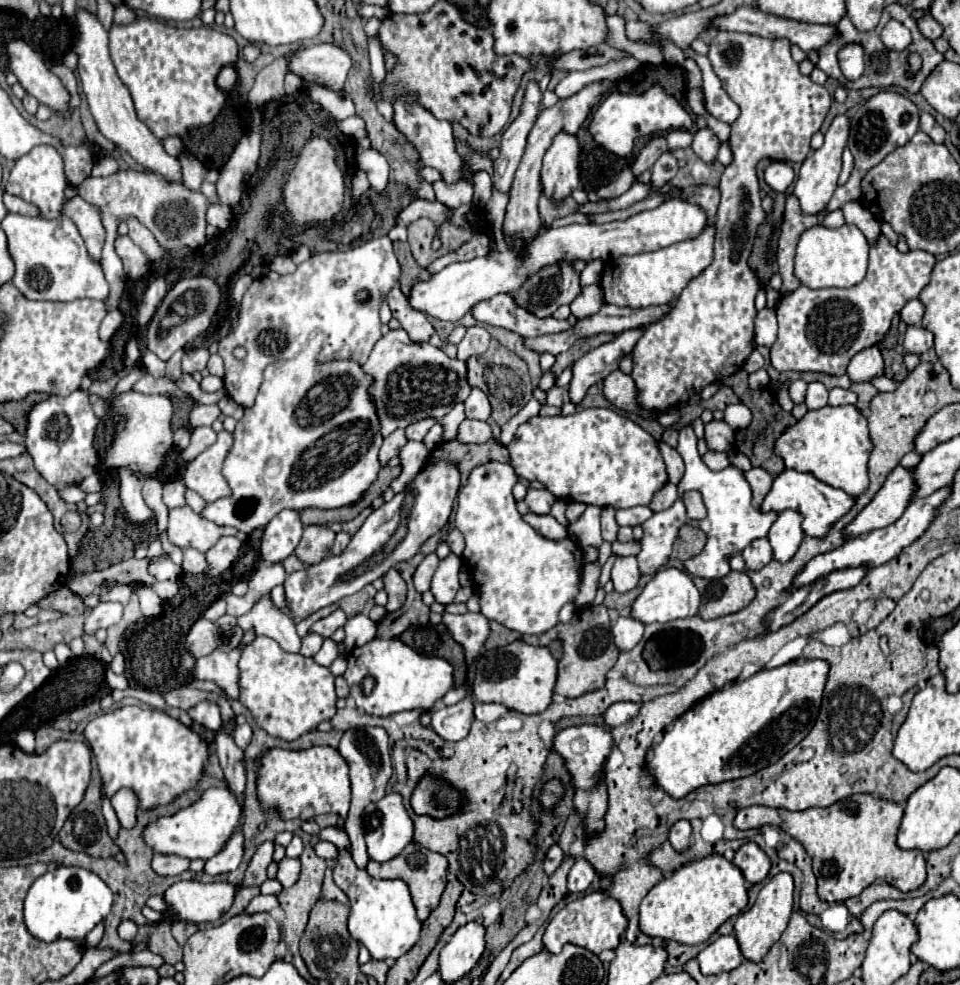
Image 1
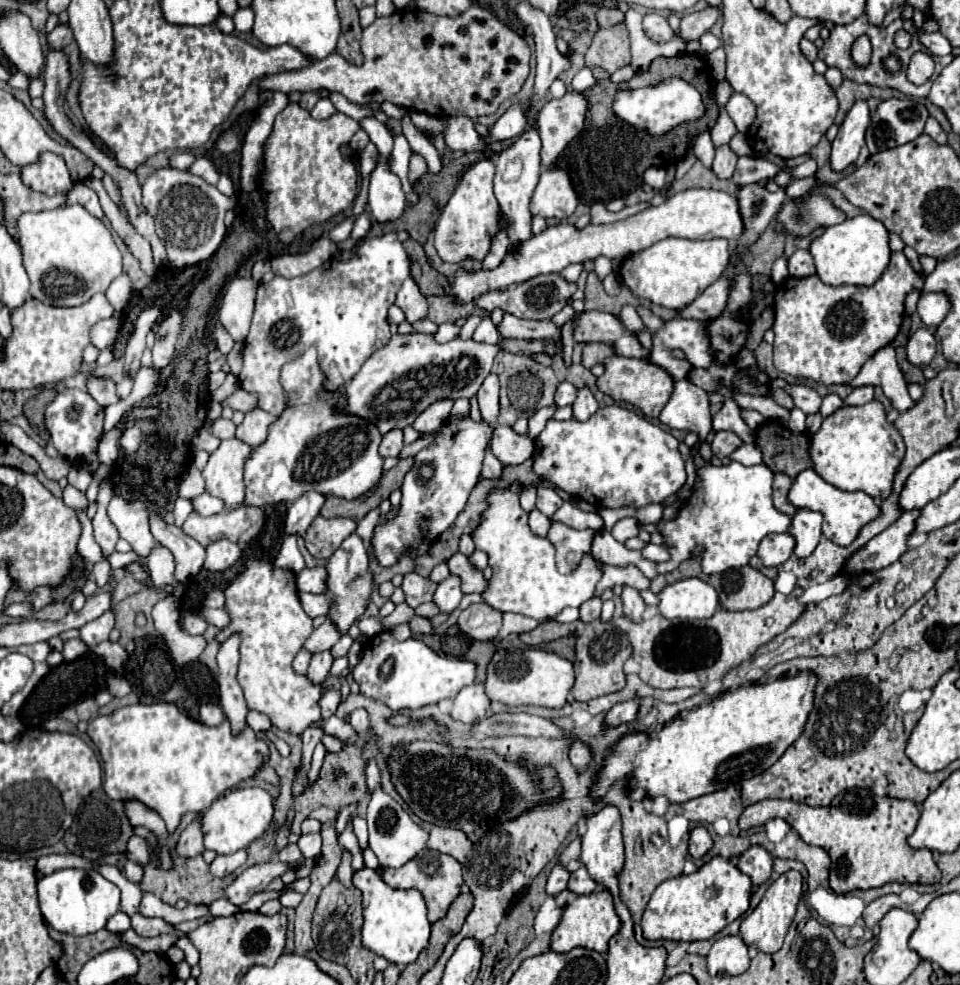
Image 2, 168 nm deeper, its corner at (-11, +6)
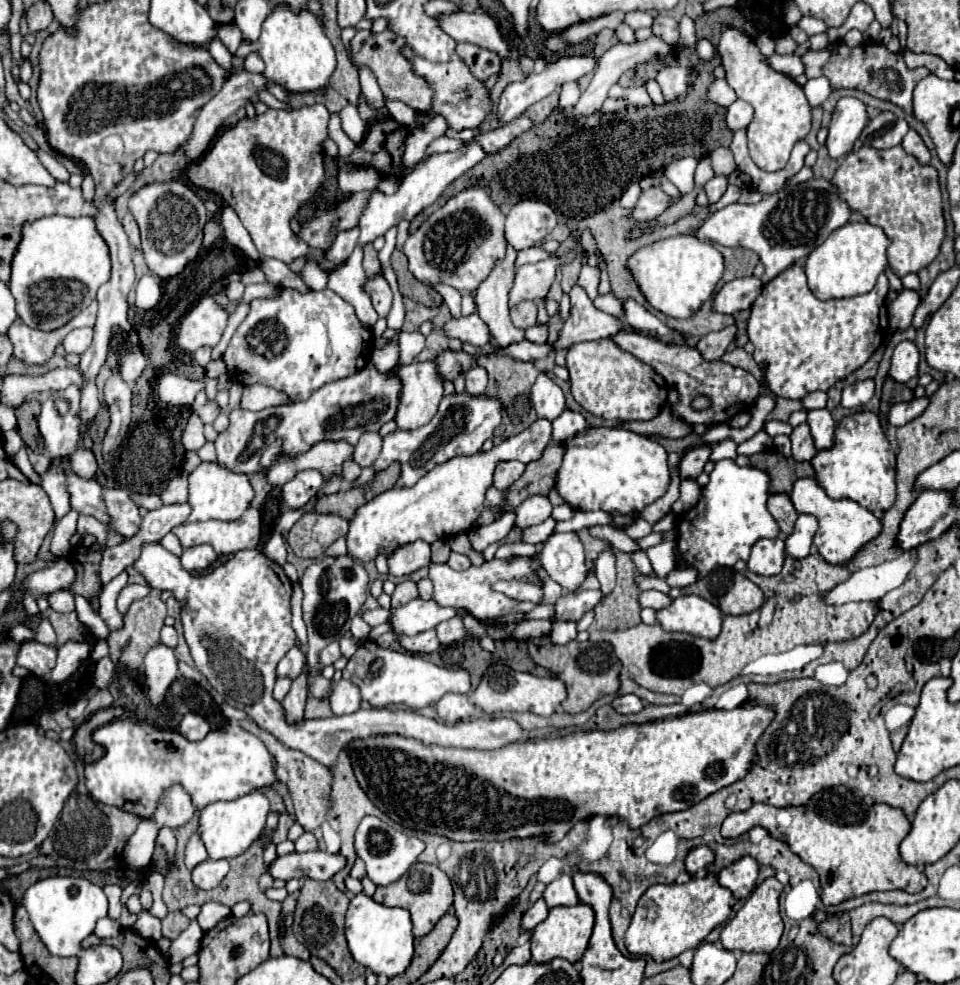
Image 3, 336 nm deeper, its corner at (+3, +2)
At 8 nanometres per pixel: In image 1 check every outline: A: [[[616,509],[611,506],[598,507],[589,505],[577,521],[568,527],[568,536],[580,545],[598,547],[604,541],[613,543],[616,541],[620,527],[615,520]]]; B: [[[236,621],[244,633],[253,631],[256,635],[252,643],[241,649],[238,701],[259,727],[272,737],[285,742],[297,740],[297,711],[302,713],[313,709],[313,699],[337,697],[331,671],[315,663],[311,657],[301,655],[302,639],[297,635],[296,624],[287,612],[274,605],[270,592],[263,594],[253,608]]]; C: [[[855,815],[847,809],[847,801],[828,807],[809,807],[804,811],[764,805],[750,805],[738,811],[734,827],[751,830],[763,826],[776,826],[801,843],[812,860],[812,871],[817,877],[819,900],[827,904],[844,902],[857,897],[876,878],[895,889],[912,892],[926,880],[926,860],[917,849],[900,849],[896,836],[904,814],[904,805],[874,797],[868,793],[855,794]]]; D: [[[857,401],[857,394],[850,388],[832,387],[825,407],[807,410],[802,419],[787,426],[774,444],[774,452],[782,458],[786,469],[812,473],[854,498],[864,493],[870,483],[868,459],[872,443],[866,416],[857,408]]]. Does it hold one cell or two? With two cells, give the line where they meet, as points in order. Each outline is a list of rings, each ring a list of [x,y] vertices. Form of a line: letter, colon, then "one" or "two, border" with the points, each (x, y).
A: two, border (603, 507), (599, 518), (599, 527), (603, 541)
B: two, border (256, 637), (260, 635), (269, 636), (284, 650), (299, 652)
C: one
D: two, border (827, 404), (841, 404), (855, 404)

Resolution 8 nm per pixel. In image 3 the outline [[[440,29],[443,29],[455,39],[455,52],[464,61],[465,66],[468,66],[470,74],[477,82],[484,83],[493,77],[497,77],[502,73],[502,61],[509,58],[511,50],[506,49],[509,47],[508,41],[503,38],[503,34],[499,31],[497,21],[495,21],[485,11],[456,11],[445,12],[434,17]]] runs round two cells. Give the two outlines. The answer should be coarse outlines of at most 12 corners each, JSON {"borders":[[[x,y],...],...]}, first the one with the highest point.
{"borders":[[[485,11],[434,17],[456,42],[488,48],[504,59],[511,50]],[[457,42],[455,52],[477,82],[502,73],[504,58],[488,48]]]}

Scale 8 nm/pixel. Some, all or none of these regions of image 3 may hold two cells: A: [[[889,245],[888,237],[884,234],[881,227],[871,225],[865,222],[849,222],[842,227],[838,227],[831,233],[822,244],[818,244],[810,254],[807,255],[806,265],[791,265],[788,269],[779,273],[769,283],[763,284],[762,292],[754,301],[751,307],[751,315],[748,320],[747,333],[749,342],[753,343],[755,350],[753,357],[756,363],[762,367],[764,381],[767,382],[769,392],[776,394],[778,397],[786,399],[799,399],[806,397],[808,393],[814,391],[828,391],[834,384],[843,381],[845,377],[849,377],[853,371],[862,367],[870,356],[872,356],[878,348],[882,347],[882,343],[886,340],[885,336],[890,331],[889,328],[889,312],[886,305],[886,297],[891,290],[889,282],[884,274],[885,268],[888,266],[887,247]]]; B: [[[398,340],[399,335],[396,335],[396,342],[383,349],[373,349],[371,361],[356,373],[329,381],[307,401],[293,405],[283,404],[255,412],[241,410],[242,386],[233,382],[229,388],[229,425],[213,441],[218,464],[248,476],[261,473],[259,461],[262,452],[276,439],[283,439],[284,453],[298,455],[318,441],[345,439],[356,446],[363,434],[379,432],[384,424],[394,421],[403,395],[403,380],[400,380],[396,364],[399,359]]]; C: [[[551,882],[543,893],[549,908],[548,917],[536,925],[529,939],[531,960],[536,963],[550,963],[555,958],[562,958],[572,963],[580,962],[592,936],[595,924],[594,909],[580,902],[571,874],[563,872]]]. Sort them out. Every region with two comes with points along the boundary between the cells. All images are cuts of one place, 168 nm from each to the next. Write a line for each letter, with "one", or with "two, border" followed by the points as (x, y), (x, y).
A: two, border (804, 268), (808, 288), (822, 300), (867, 292), (883, 272)
B: two, border (371, 359), (373, 364), (383, 372), (393, 367), (396, 369)
C: two, border (581, 902), (572, 905), (562, 904), (549, 909)

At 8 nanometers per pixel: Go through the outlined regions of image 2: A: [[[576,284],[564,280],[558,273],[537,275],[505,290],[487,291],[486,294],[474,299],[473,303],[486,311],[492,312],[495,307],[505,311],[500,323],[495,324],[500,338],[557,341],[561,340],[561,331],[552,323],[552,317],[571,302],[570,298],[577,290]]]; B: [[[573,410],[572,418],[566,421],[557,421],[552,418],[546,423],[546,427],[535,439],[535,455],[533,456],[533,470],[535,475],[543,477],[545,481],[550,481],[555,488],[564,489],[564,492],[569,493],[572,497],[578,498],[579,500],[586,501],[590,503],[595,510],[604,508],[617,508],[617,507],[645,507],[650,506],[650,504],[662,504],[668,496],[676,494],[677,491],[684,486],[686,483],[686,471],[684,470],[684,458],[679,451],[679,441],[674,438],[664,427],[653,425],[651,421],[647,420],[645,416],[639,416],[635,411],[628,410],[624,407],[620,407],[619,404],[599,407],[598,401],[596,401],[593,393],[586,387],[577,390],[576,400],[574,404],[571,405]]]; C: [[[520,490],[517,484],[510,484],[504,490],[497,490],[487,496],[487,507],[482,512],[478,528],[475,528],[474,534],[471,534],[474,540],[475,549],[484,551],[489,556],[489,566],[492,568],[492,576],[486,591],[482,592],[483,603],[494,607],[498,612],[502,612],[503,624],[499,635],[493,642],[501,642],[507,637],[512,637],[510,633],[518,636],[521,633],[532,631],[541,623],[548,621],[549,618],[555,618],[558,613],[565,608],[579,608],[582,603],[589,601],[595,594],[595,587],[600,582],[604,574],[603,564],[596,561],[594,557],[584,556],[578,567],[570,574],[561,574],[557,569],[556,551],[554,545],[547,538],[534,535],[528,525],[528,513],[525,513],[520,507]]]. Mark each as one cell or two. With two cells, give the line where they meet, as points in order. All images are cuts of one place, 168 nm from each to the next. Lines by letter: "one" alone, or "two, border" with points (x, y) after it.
A: two, border (505, 312), (510, 312), (522, 318), (551, 320)
B: two, border (599, 407), (585, 420), (572, 418)
C: two, border (502, 612), (510, 611), (525, 614), (541, 622)

